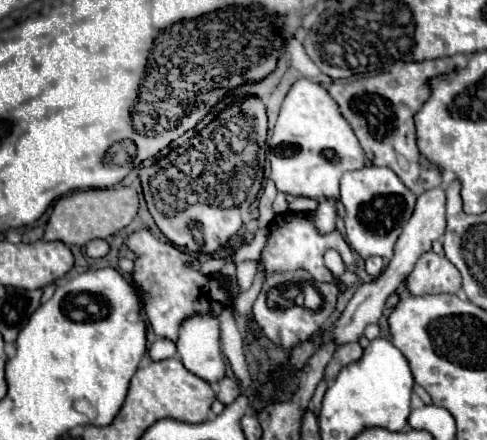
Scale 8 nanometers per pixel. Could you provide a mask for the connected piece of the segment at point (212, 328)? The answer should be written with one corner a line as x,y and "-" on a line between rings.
218,314
188,316
178,330
178,354
184,366
210,384
224,378
224,356
220,350

